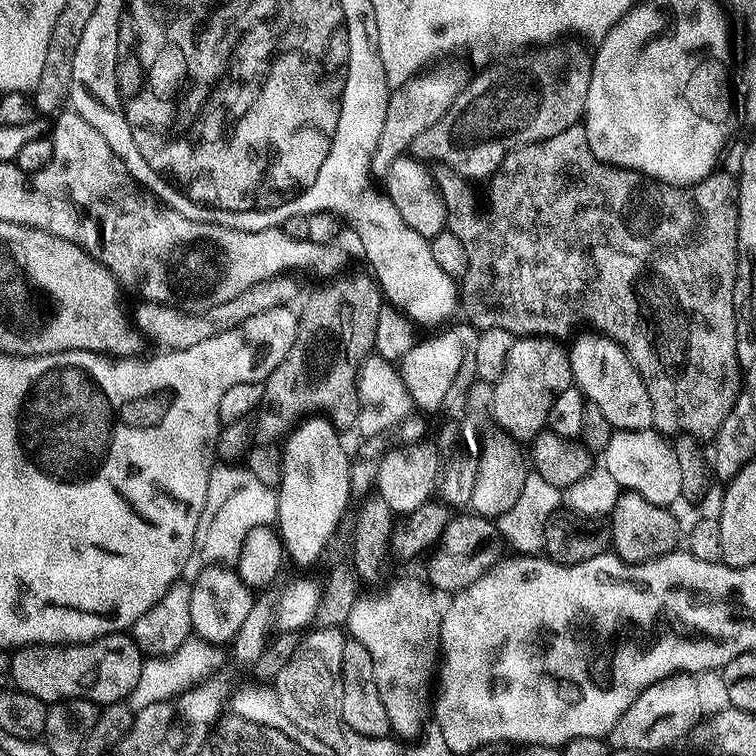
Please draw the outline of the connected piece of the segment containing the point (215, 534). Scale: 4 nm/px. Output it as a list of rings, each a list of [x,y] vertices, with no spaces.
[[[220,462],[209,468],[206,506],[202,506],[202,518],[196,531],[202,548],[204,544],[204,553],[195,557],[195,567],[228,566],[235,562],[240,557],[240,544],[246,542],[246,534],[250,534],[254,526],[276,524],[276,498],[274,488],[258,482],[246,466]]]

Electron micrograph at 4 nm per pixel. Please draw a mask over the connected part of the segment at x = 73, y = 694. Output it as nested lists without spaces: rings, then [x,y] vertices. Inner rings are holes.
[[[112,632],[97,640],[87,640],[85,644],[30,644],[27,648],[18,648],[12,652],[10,680],[19,691],[34,694],[34,698],[49,706],[61,700],[89,700],[97,706],[118,704],[127,701],[134,686],[138,686],[145,659],[136,641],[124,632]]]

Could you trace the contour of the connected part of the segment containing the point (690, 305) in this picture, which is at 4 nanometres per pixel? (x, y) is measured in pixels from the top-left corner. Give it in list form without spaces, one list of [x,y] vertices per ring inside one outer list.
[[[583,123],[570,126],[566,130],[562,130],[562,134],[554,134],[554,138],[546,138],[538,144],[523,144],[520,148],[508,153],[508,156],[500,163],[500,168],[487,181],[488,201],[485,202],[484,208],[480,208],[480,204],[476,201],[476,192],[471,183],[459,176],[454,170],[450,170],[445,164],[432,164],[431,172],[433,180],[440,190],[440,196],[444,199],[445,214],[447,216],[447,231],[454,234],[454,238],[462,241],[462,247],[466,250],[466,258],[468,265],[466,266],[466,274],[458,284],[458,308],[462,313],[463,319],[471,324],[477,330],[485,328],[497,328],[498,330],[510,330],[513,337],[523,338],[526,336],[547,336],[549,338],[565,338],[571,337],[572,332],[572,316],[578,319],[588,319],[593,329],[602,332],[604,335],[612,339],[615,344],[619,344],[624,349],[625,354],[630,358],[630,362],[638,370],[638,374],[642,378],[642,382],[646,386],[646,390],[650,394],[650,406],[652,407],[652,428],[659,433],[663,433],[668,438],[681,436],[693,436],[695,440],[708,442],[715,437],[716,432],[722,426],[722,422],[726,422],[726,414],[730,414],[730,410],[734,406],[734,402],[742,395],[740,388],[740,375],[742,369],[736,351],[734,350],[734,278],[736,277],[736,263],[738,262],[738,186],[736,185],[737,177],[732,176],[728,172],[713,171],[712,175],[707,176],[705,180],[699,180],[697,184],[691,186],[677,186],[674,184],[664,184],[661,180],[655,180],[649,176],[644,176],[640,172],[636,172],[633,168],[617,168],[615,164],[603,164],[599,158],[593,154],[588,145],[588,135],[584,129]]]

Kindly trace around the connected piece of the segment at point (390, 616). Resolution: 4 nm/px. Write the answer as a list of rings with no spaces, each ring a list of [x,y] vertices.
[[[396,580],[373,596],[361,595],[346,623],[351,639],[362,642],[374,661],[374,682],[378,682],[386,718],[390,718],[392,732],[404,742],[415,741],[429,723],[430,693],[441,655],[442,612],[436,609],[433,589],[420,580]]]

